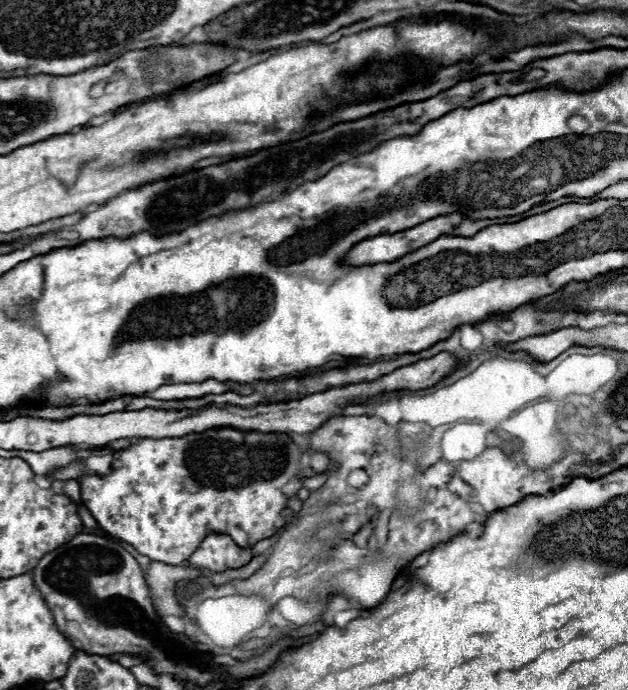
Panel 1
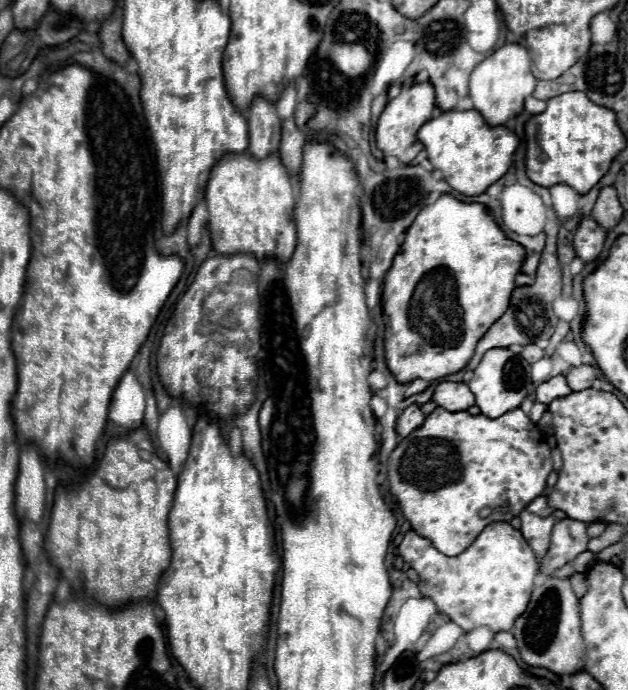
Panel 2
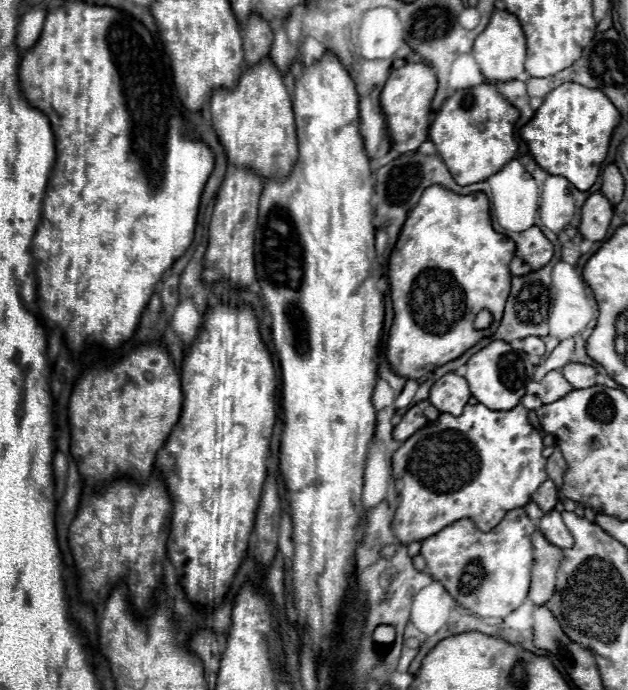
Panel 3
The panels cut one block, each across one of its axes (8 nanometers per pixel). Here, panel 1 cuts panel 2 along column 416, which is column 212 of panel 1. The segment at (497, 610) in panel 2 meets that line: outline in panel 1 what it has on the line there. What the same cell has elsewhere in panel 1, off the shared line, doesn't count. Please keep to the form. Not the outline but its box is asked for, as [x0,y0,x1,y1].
[188,534,252,572]

